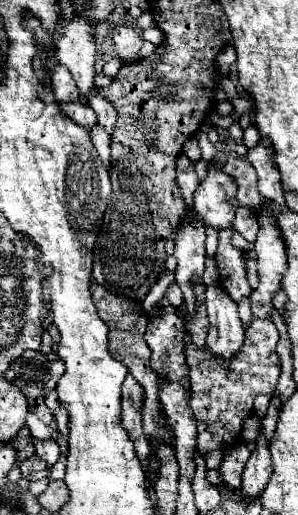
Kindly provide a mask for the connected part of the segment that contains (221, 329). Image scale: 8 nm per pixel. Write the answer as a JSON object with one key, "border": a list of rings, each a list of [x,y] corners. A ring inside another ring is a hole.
{"border":[[[207,287],[205,293],[205,305],[209,313],[209,335],[207,345],[213,355],[221,355],[221,359],[233,359],[243,341],[245,341],[245,329],[237,315],[237,303],[229,301],[229,295],[221,287]]]}

